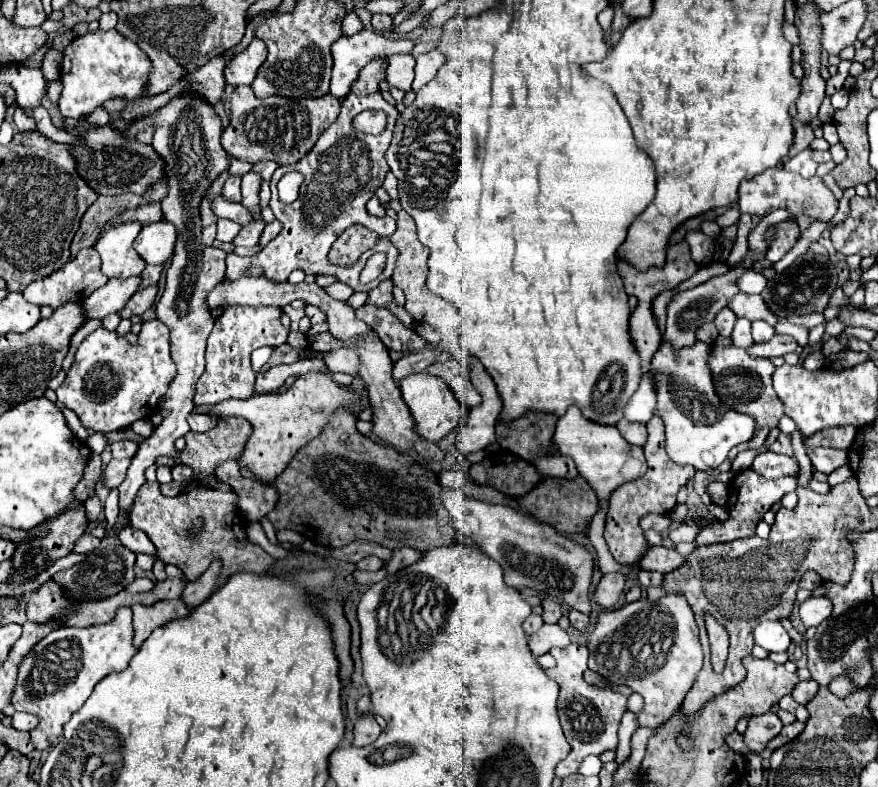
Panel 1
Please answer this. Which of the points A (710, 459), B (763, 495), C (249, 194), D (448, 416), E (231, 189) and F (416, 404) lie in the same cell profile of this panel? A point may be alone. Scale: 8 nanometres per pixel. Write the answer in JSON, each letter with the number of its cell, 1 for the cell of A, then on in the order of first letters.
{"A":1,"B":2,"C":3,"D":4,"E":5,"F":4}

